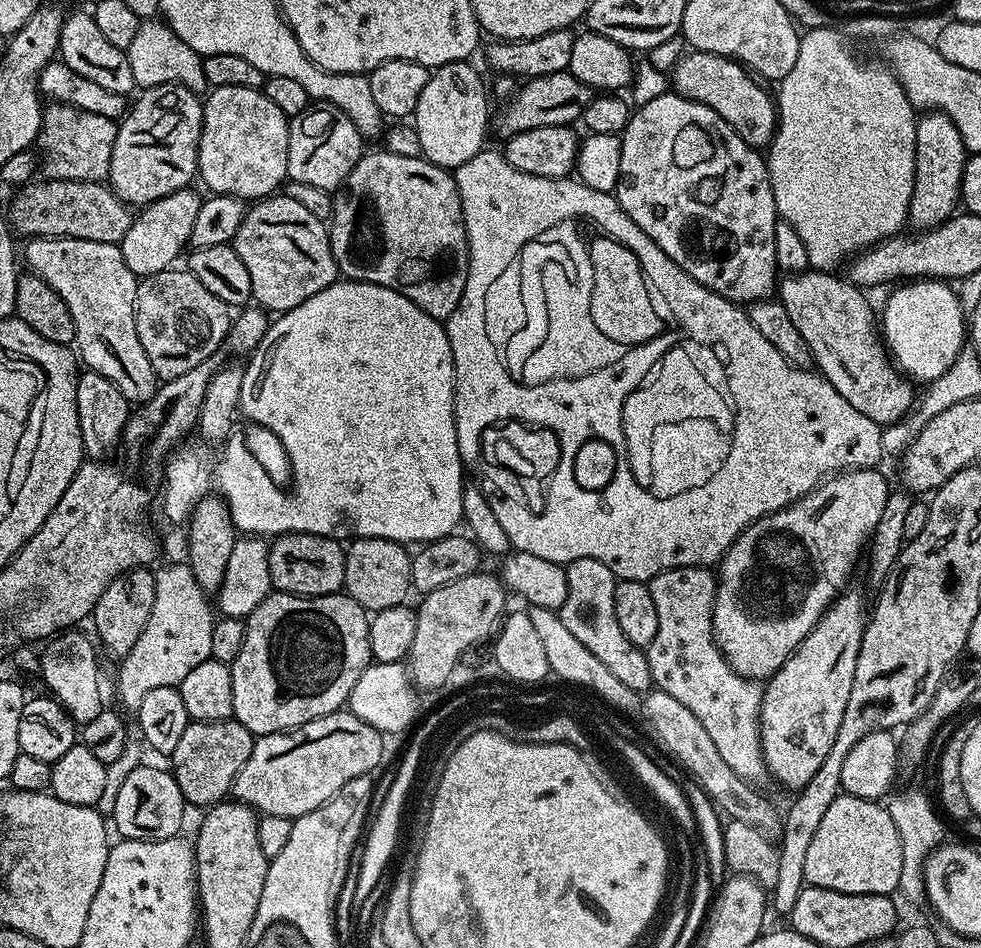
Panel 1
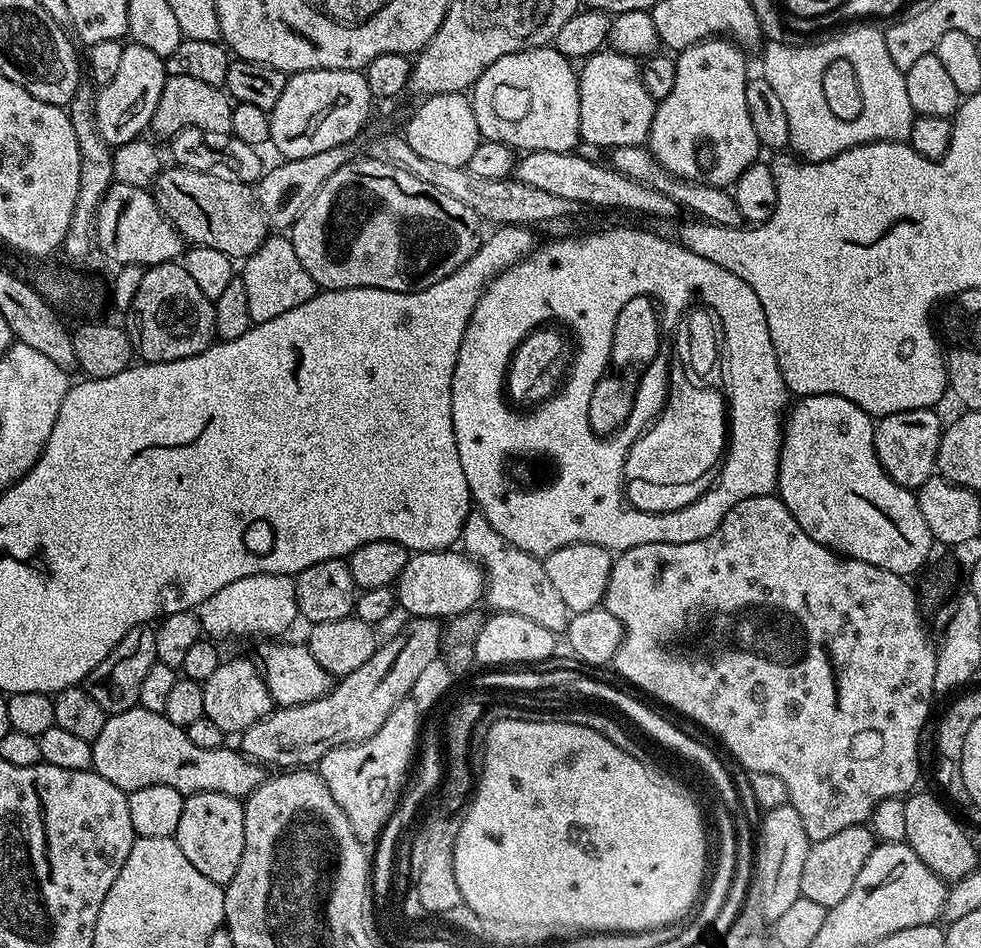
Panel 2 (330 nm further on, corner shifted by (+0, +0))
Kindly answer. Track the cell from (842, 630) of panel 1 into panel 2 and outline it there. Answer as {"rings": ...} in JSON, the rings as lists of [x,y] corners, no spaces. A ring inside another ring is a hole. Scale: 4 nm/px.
{"rings":[[[919,408],[918,410],[902,410],[898,414],[879,417],[874,424],[874,450],[878,454],[878,462],[886,470],[886,474],[894,482],[898,482],[903,488],[919,490],[922,482],[926,482],[936,472],[936,459],[938,458],[938,446],[940,445],[940,433],[942,431],[942,420],[940,424],[939,411],[930,408]]]}

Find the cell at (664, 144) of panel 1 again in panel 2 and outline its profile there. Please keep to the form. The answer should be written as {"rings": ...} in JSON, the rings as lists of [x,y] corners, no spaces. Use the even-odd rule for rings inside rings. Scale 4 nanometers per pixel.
{"rings":[[[709,38],[700,40],[696,44],[683,49],[675,57],[676,73],[674,74],[674,86],[670,90],[670,94],[666,94],[666,98],[657,103],[654,122],[650,126],[650,134],[646,141],[646,146],[654,154],[657,162],[675,176],[680,176],[684,180],[693,180],[695,184],[709,184],[714,188],[727,189],[729,186],[735,185],[736,181],[743,176],[745,170],[750,165],[757,163],[759,156],[756,155],[762,152],[762,145],[758,134],[754,130],[754,122],[750,122],[750,110],[746,106],[746,86],[750,79],[750,73],[748,73],[748,64],[744,61],[744,56],[740,52],[743,52],[741,45],[727,38]]]}

